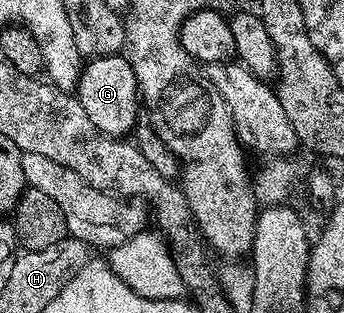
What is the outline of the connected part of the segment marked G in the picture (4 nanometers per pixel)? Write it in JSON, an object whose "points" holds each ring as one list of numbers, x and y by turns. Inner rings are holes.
{"points":[[128,56,92,58,81,70,75,96,83,111,87,111,87,119,91,119,91,123,95,123,101,133,106,133,109,137,124,138,134,132,139,121,139,90,133,63]]}

